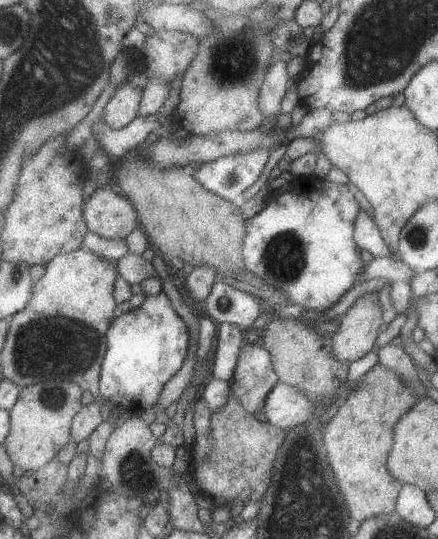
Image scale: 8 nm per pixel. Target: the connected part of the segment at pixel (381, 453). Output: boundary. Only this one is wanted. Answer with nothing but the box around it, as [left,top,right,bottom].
[322,360,418,522]

